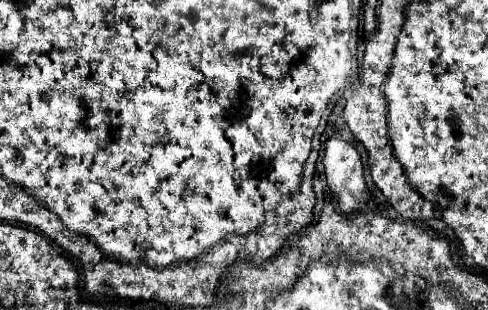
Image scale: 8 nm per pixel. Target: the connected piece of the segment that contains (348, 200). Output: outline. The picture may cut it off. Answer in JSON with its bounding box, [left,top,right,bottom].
[325,139,369,213]

